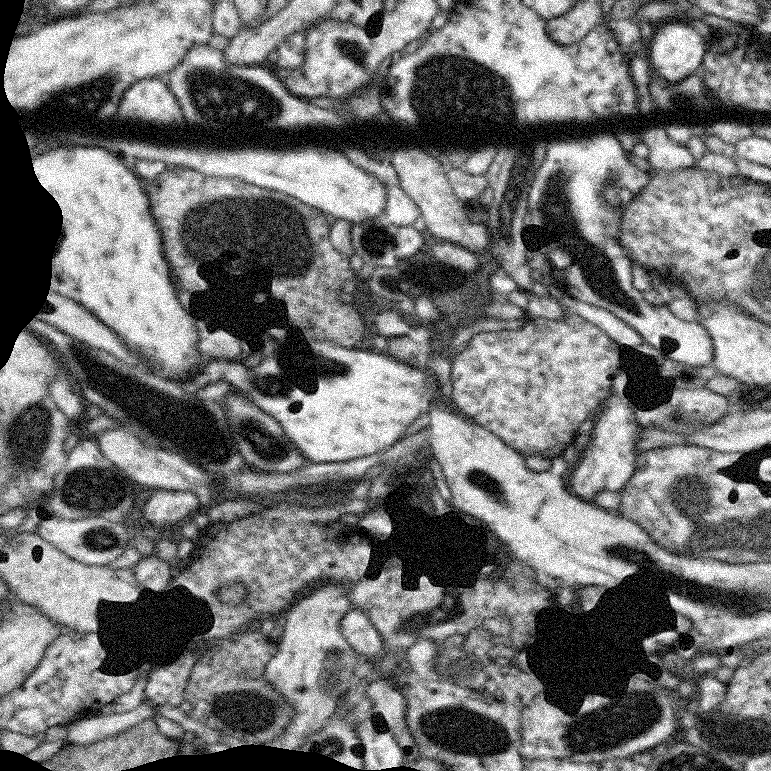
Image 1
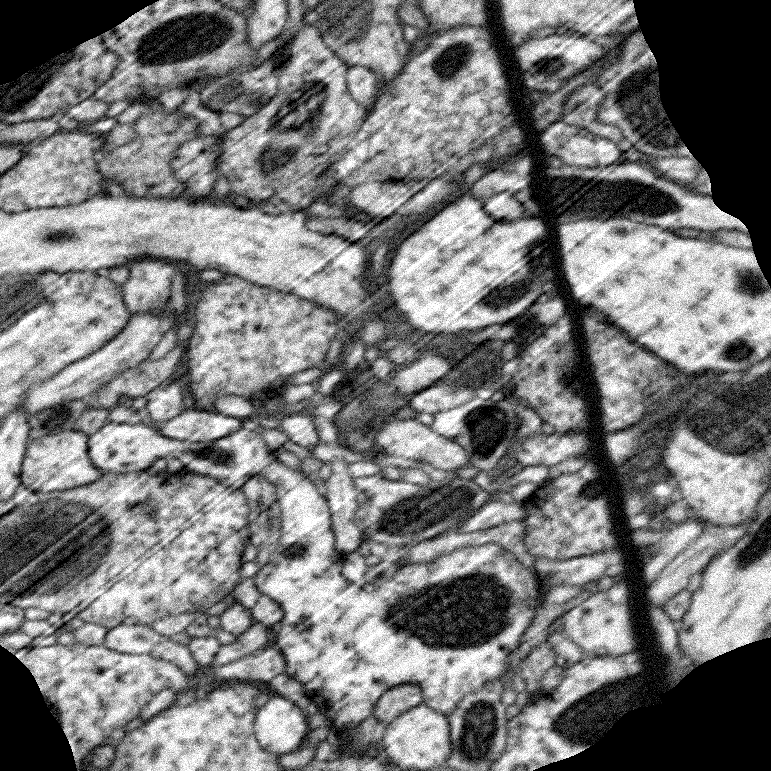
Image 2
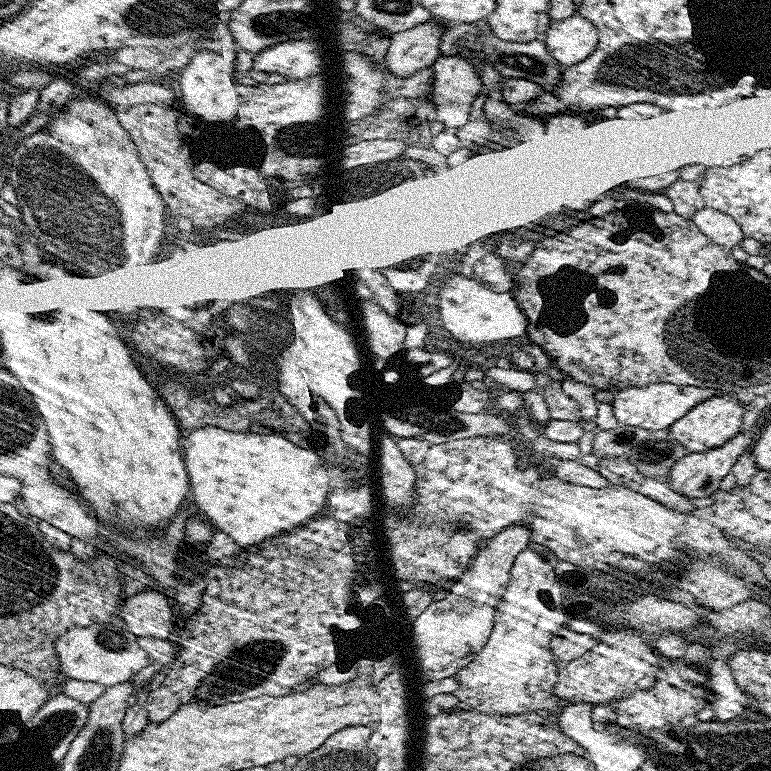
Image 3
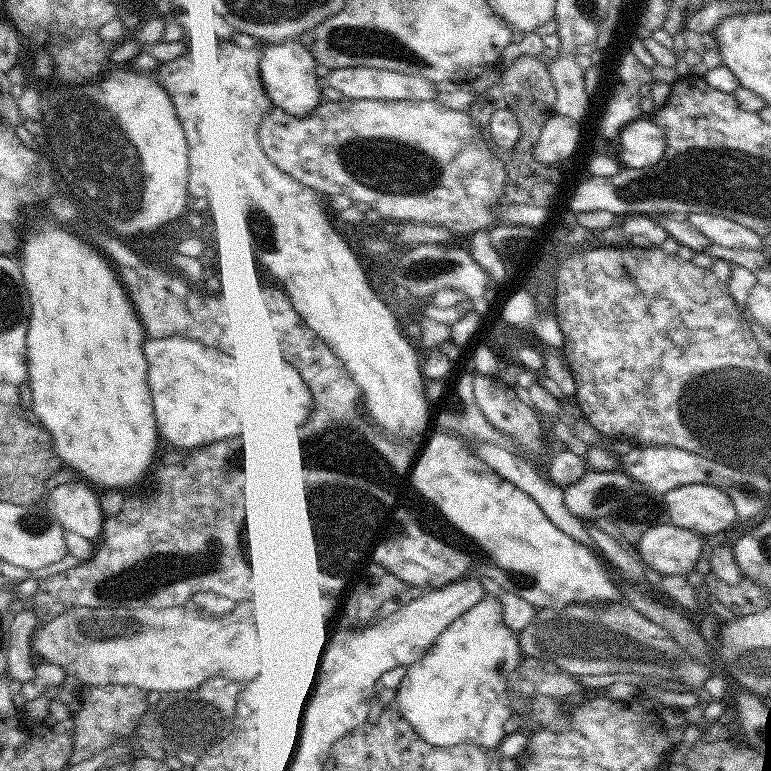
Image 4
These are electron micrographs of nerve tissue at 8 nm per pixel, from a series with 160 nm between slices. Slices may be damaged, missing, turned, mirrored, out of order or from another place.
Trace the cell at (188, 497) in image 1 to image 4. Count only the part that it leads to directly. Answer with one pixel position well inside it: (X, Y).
(77, 509)

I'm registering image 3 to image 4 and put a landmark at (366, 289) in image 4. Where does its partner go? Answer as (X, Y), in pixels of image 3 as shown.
(331, 317)

